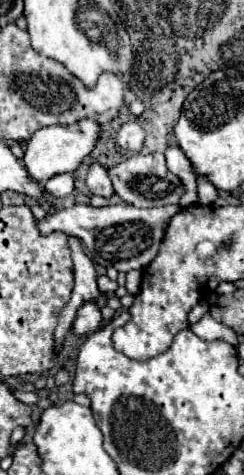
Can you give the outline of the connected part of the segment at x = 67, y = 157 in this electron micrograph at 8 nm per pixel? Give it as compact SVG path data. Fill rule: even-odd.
M82 119L74 125L48 125L38 129L30 139L24 149L24 167L28 171L28 177L34 179L36 183L44 183L54 175L60 173L72 173L78 169L78 165L90 155L90 151L96 145L96 139L100 135L100 125L92 119Z

